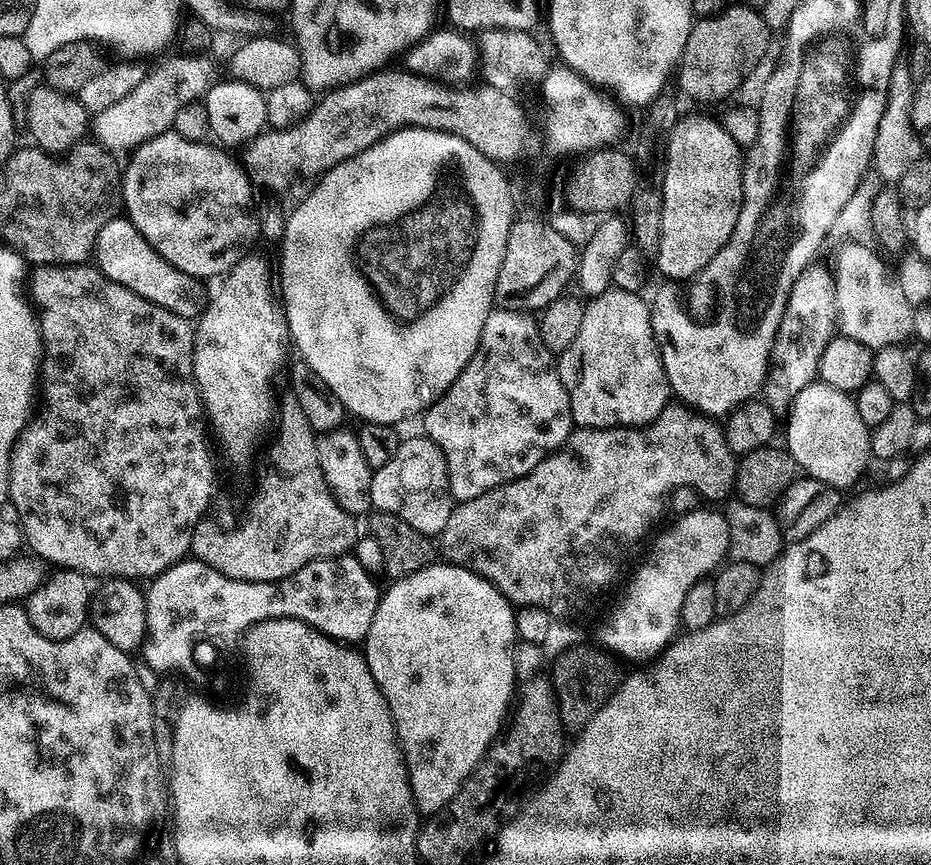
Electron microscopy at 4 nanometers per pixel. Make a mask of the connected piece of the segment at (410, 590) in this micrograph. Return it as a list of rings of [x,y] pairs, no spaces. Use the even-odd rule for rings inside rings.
[[[433,562],[414,574],[403,576],[400,580],[392,580],[389,585],[388,589],[386,587],[383,589],[378,606],[374,610],[374,622],[370,622],[370,630],[364,635],[362,651],[365,662],[370,666],[370,674],[374,674],[374,682],[380,687],[388,703],[388,712],[396,727],[400,755],[404,757],[404,764],[408,768],[408,781],[417,813],[431,814],[437,812],[439,808],[444,808],[446,802],[450,802],[450,798],[458,794],[469,774],[480,765],[480,759],[486,755],[492,741],[500,735],[502,725],[509,715],[510,705],[514,700],[514,685],[517,683],[512,662],[512,646],[518,640],[516,614],[511,602],[490,581],[483,580],[477,572],[460,568],[457,564]]]

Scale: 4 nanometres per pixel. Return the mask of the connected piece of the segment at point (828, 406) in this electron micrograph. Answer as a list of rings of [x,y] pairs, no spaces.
[[[813,382],[797,394],[792,407],[787,409],[787,416],[786,451],[807,479],[826,482],[826,486],[841,490],[859,482],[860,475],[868,468],[868,460],[873,459],[872,434],[858,415],[856,401],[849,393]]]

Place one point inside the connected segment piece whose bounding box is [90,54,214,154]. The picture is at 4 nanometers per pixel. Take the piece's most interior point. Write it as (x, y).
(150, 109)

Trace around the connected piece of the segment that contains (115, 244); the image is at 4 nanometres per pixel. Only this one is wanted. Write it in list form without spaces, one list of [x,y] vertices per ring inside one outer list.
[[[117,218],[102,226],[102,234],[98,234],[96,239],[94,264],[109,280],[118,282],[118,286],[126,286],[126,290],[189,322],[199,317],[210,299],[209,293],[204,293],[203,279],[186,274],[178,270],[178,266],[166,262],[166,258],[162,258],[162,254],[158,254],[158,250],[154,250],[154,246],[150,246],[142,234],[138,234],[132,221],[127,218]]]

